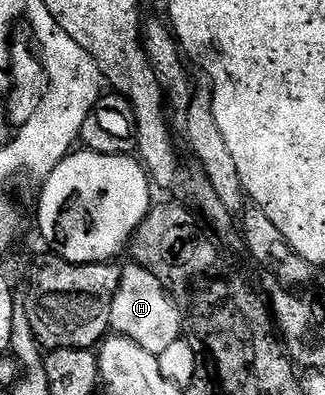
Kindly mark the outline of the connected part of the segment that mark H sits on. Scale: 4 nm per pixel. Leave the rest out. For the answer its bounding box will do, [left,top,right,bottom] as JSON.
[110,264,185,355]

